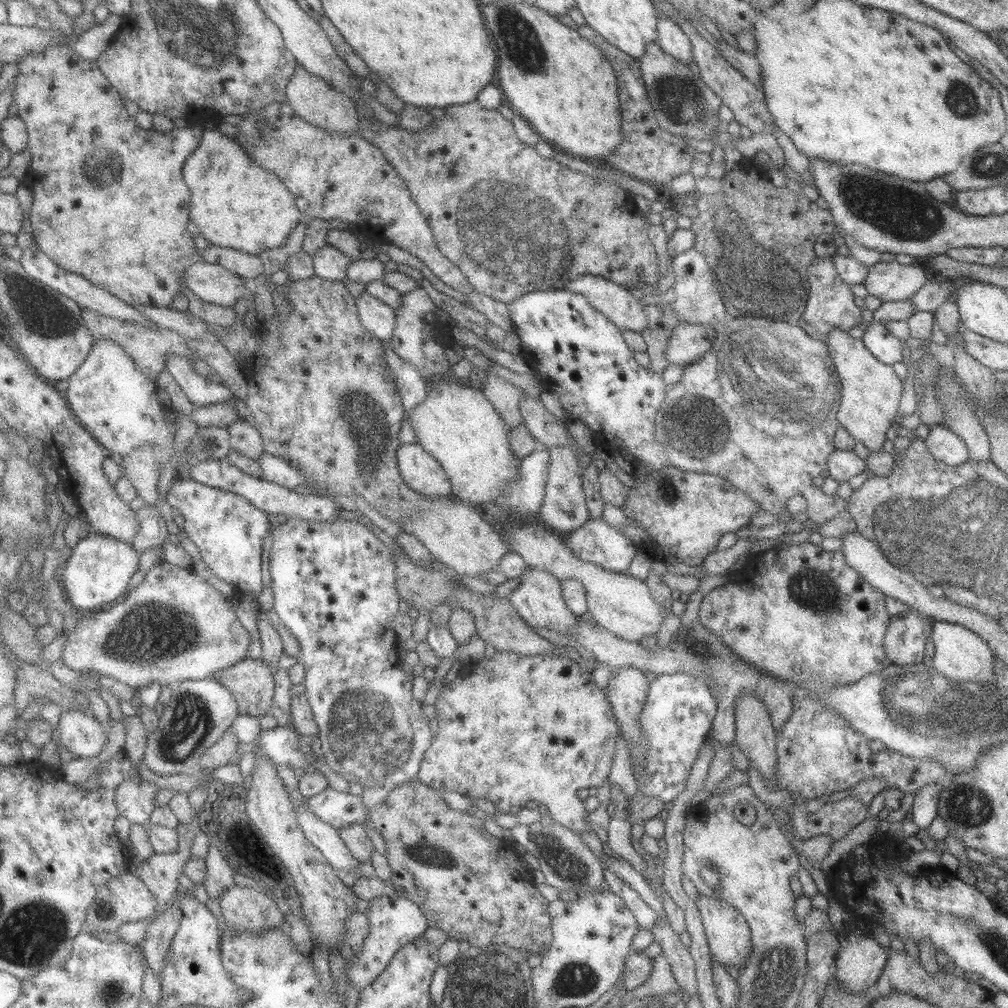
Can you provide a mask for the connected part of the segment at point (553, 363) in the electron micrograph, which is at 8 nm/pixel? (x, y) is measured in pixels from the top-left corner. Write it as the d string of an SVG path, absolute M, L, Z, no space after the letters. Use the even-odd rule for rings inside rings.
M569 288L554 289L551 291L538 290L526 293L522 298L518 298L518 300L512 303L512 306L509 307L509 314L511 315L510 325L516 328L521 337L522 356L529 363L534 372L538 374L540 383L558 395L569 418L584 422L592 430L592 433L595 435L598 451L607 453L612 457L613 451L626 450L637 459L639 465L641 461L644 461L646 463L646 469L648 470L658 471L662 470L664 466L670 466L667 462L670 458L669 442L665 443L666 446L662 446L660 442L657 442L654 428L656 414L660 406L663 405L664 398L670 386L665 384L662 375L656 374L656 372L649 367L644 368L644 366L634 360L634 352L632 352L632 349L630 349L626 339L623 337L623 331L620 330L607 315L604 315L602 311L598 310L583 294L576 294L576 292L572 292Z

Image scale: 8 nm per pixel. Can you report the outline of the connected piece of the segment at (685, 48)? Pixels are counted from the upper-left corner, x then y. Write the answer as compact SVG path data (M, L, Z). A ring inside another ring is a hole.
M660 16L657 20L657 43L661 50L688 65L693 60L692 43L674 20Z

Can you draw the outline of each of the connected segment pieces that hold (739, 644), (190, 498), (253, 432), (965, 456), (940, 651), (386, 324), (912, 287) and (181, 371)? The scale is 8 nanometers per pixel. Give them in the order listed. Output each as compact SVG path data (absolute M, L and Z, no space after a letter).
M812 542L769 548L758 560L758 568L750 574L750 588L746 590L729 582L716 587L702 599L698 618L742 661L770 672L774 677L797 682L808 691L818 686L833 690L893 664L884 650L884 637L891 617L885 605L885 594L848 565L842 552L826 552L820 544Z
M194 480L172 484L166 498L177 513L186 518L183 528L189 540L201 550L203 560L219 578L233 585L236 592L248 592L256 598L264 594L264 546L266 538L276 535L278 526L270 522L268 510L262 510L238 493L210 487Z
M246 420L238 421L229 427L231 448L242 455L261 461L266 452L265 441L260 430Z
M944 426L930 427L925 446L936 460L944 462L947 466L956 467L970 461L968 448L962 438Z
M946 621L933 623L932 640L935 644L933 667L946 679L953 682L974 682L980 685L996 686L994 678L993 652L979 634L968 630L968 627Z
M366 291L357 300L364 326L389 343L394 338L398 326L399 315L396 308L370 291Z
M896 260L877 262L868 268L862 284L868 294L883 302L908 300L928 281L930 275L923 267L904 265Z
M170 356L168 370L174 373L195 406L202 407L227 402L231 396L234 396L232 388L201 375L195 365L190 364L188 357Z

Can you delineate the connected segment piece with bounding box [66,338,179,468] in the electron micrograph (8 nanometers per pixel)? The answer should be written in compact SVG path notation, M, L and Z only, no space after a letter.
M112 338L95 340L92 354L80 370L67 380L66 397L72 410L106 448L123 457L136 448L157 444L159 460L164 465L179 453L174 450L175 425L168 423L168 407L162 406L157 381L140 368L134 356Z

